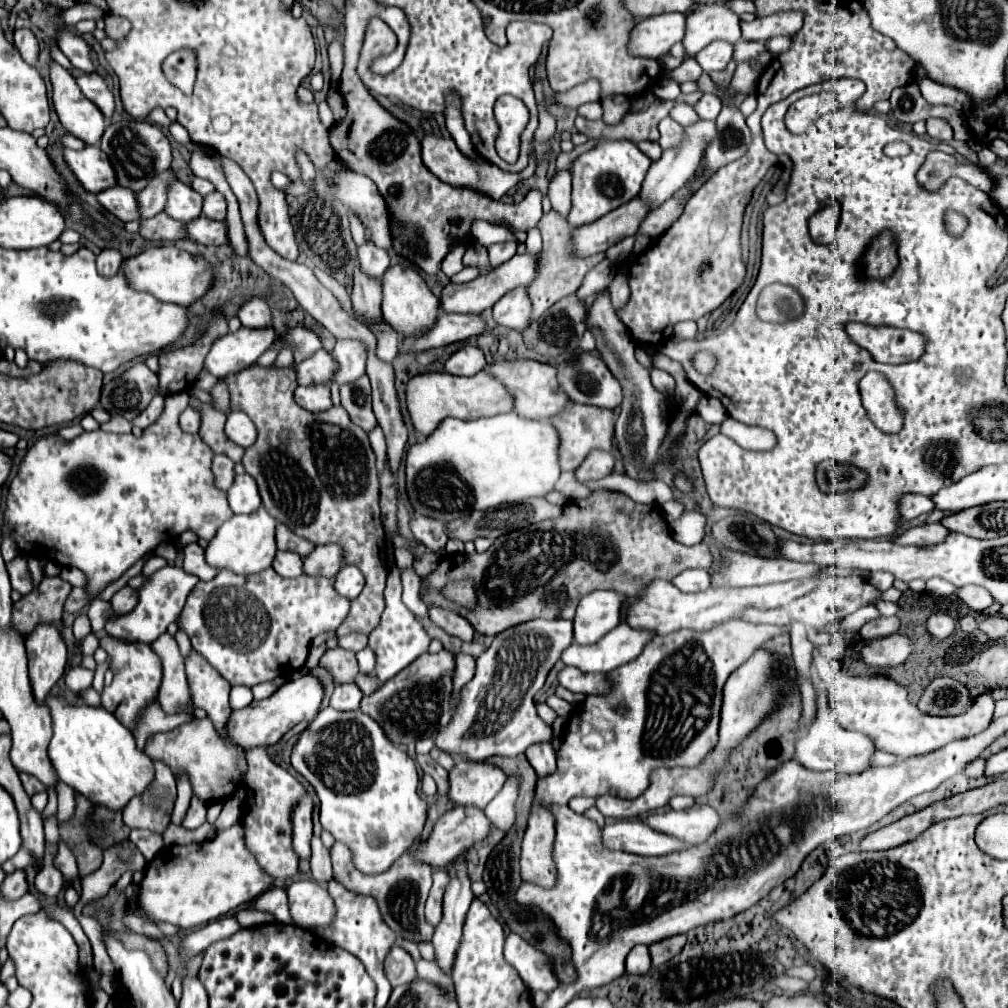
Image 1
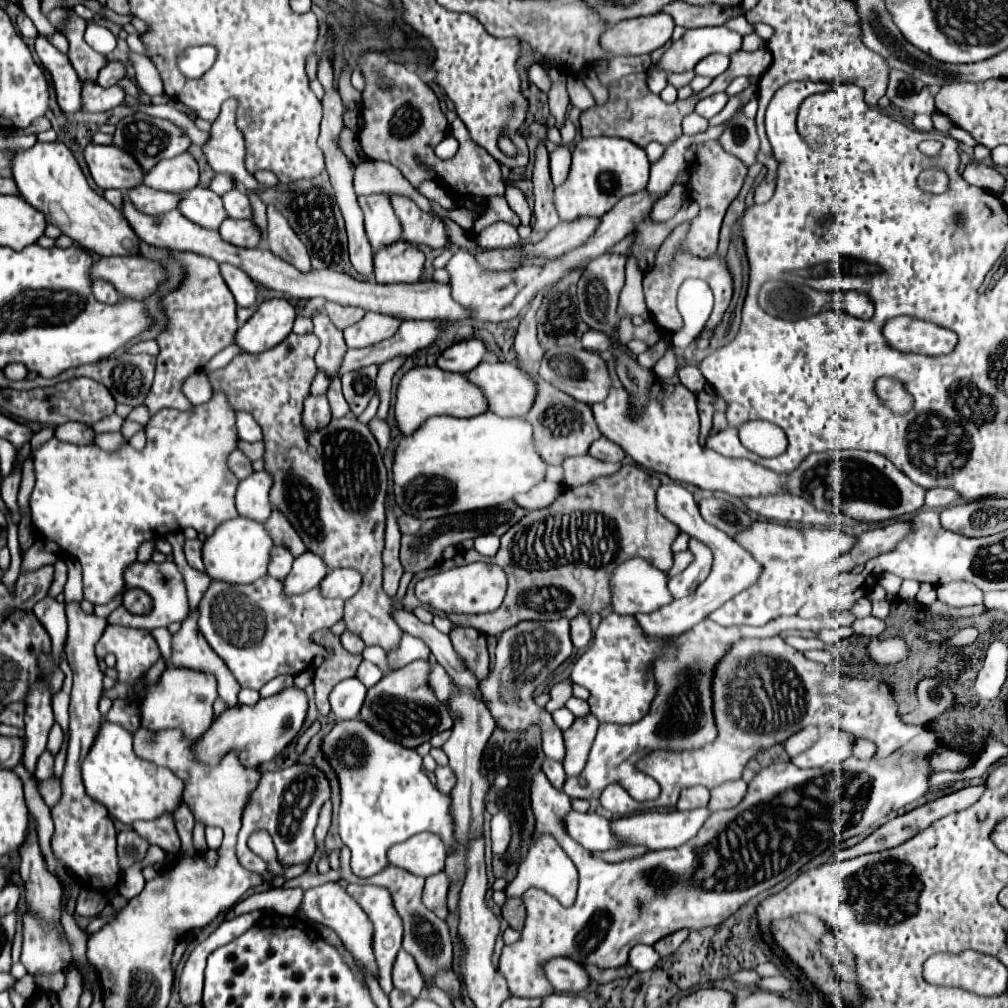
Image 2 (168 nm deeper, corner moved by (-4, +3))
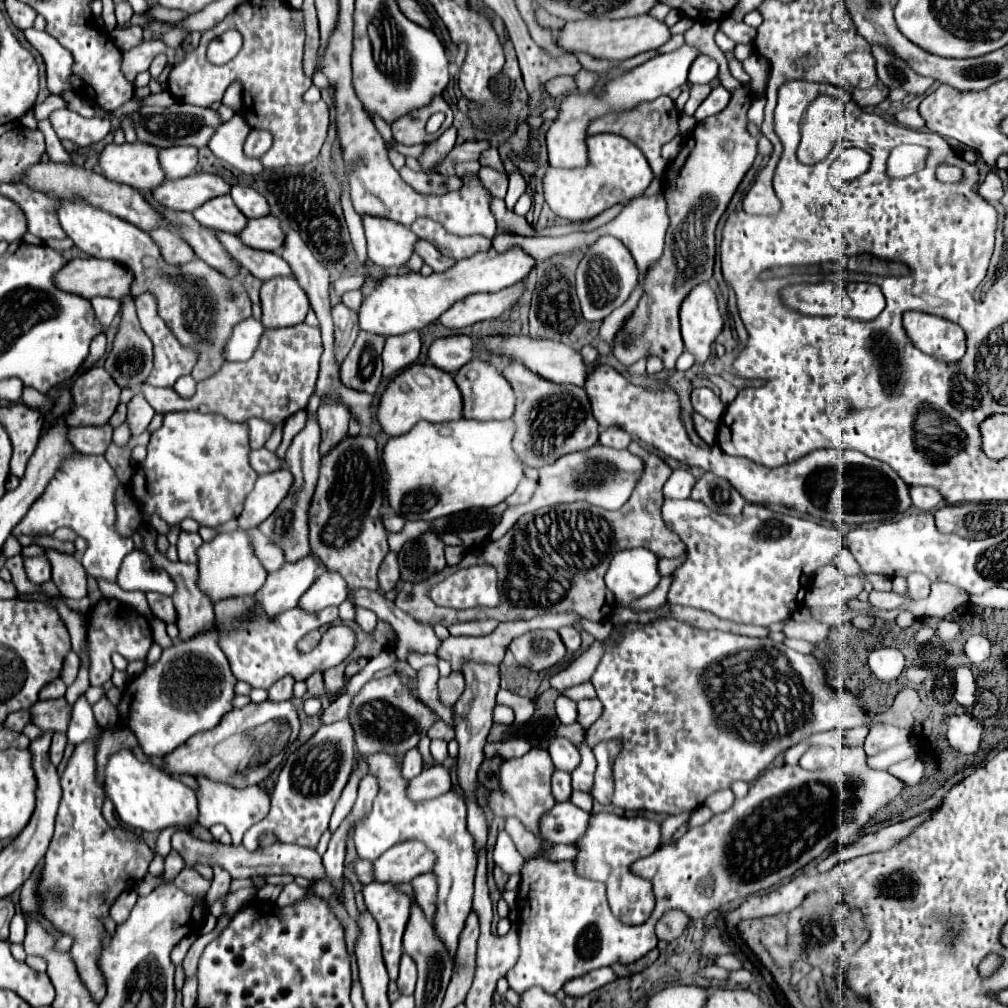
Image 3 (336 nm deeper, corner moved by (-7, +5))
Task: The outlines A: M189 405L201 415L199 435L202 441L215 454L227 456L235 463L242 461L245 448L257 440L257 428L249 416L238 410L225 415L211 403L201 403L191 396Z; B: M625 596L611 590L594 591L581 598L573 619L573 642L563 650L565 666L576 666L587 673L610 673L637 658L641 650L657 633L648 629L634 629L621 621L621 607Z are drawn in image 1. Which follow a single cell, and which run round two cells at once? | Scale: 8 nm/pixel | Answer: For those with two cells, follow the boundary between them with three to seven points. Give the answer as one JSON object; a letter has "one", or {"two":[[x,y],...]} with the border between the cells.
{"A":{"two":[[227,415],[224,422],[224,432],[232,441],[244,449]]},"B":{"two":[[621,621],[594,643],[585,645],[576,641],[573,642]]}}

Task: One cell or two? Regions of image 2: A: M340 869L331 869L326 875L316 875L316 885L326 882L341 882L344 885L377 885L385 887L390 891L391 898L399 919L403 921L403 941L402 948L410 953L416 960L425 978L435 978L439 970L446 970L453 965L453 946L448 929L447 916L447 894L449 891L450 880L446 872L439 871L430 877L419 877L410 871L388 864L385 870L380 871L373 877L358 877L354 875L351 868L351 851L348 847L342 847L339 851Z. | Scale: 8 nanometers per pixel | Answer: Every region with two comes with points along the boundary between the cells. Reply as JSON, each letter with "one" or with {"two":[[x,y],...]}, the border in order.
{"A":{"two":[[425,877],[421,900],[438,917],[444,919]]}}

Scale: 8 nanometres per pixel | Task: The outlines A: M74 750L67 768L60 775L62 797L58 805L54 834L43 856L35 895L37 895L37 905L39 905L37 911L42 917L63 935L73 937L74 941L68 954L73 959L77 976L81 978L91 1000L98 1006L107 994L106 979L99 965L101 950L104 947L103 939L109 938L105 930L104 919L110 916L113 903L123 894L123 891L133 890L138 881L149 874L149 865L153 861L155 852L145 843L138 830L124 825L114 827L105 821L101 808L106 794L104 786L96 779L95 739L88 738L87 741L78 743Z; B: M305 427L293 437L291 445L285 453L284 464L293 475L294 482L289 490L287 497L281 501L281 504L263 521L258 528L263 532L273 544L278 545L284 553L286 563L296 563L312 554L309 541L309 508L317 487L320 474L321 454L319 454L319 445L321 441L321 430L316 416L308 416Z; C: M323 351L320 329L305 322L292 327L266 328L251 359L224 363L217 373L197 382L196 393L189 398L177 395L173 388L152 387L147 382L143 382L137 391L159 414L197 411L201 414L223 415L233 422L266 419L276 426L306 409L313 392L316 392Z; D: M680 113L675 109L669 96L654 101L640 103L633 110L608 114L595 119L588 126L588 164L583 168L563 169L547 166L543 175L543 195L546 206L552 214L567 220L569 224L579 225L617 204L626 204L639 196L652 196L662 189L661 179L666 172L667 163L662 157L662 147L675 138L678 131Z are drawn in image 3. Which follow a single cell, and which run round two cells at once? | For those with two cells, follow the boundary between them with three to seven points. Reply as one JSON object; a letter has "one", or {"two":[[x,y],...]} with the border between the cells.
{"A":"one","B":"one","C":"one","D":{"two":[[588,136],[601,132],[621,134],[636,146],[646,159],[653,177],[643,194]]}}

